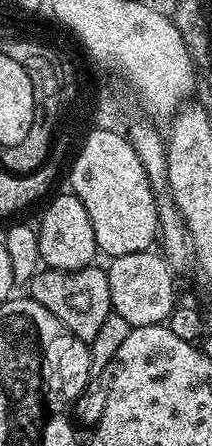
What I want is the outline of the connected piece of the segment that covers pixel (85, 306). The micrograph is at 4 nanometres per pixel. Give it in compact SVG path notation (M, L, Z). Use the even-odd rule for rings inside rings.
M91 266L65 272L55 268L40 270L28 285L29 299L35 300L48 314L52 314L76 338L87 342L94 340L104 326L104 318L112 314L110 307L110 291L105 267Z

